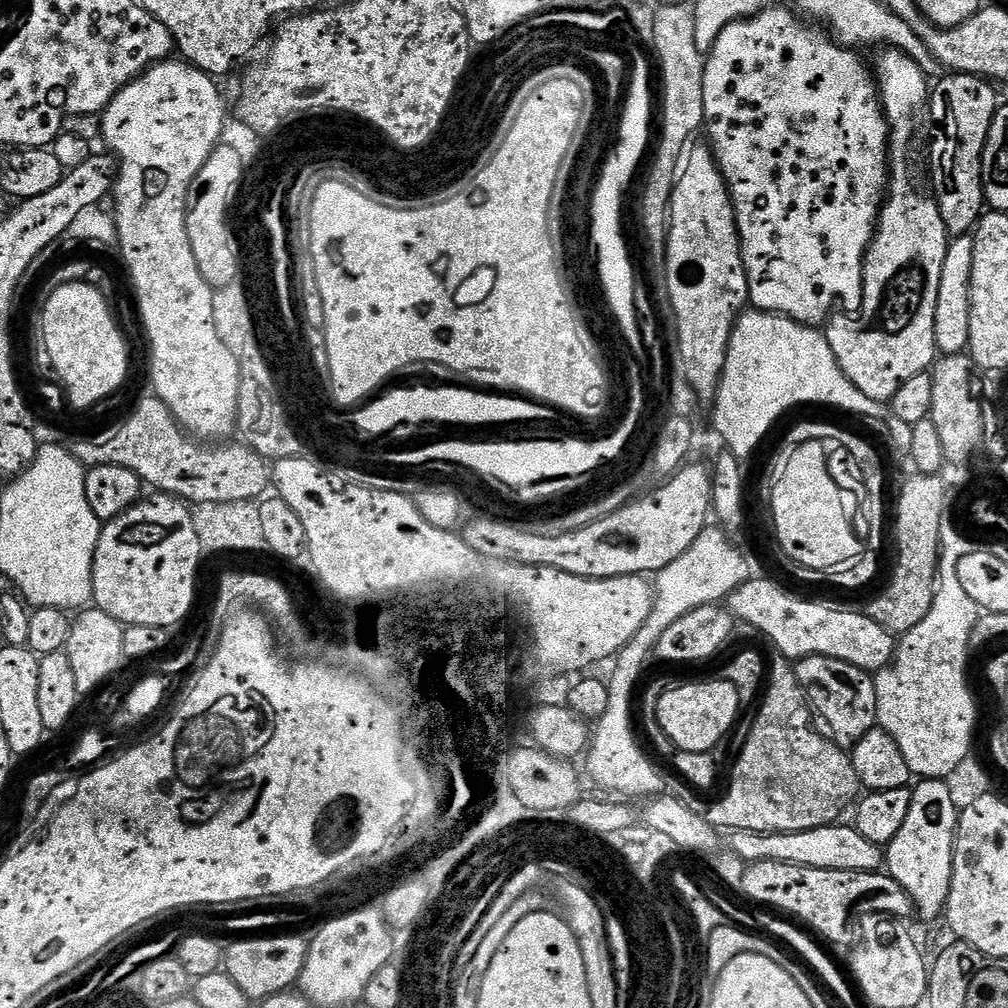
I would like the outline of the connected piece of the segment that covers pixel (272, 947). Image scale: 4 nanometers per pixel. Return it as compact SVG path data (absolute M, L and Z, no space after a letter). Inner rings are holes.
M289 934L270 939L231 941L224 950L224 970L235 980L249 1001L263 1002L280 992L289 991L305 966L309 941Z

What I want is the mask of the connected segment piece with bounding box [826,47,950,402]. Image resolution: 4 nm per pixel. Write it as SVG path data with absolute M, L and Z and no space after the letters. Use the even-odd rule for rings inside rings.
M889 47L884 51L888 52L877 58L876 68L874 64L874 76L891 132L890 156L895 161L890 168L891 195L880 209L880 223L864 259L864 300L858 310L844 314L848 316L833 315L826 325L826 335L830 350L834 350L834 358L840 363L846 378L850 378L850 382L854 382L854 386L858 386L866 398L891 402L902 382L914 378L914 374L929 371L937 359L934 306L938 306L938 278L942 278L942 262L946 262L950 237L935 199L916 192L916 180L904 165L908 160L908 147L916 136L916 107L919 104L927 105L930 100L929 77L900 49Z

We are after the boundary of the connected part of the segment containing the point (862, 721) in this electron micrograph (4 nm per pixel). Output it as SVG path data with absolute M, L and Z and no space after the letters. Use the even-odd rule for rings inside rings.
M808 656L795 661L796 677L815 715L832 716L828 724L832 727L831 739L841 748L851 750L876 722L876 682L869 673L850 662L842 662L825 656Z

